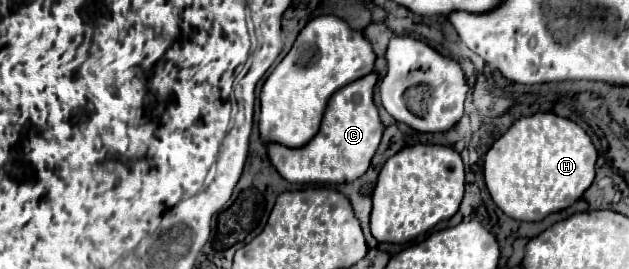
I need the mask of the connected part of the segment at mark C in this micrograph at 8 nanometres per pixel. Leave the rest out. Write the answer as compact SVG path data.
M372 72L338 90L328 102L320 132L304 148L292 150L286 146L266 146L274 168L288 182L294 184L308 184L308 182L344 184L360 178L368 170L370 160L376 154L384 134L384 124L380 122L378 108L374 106L372 100L376 80L378 76Z

